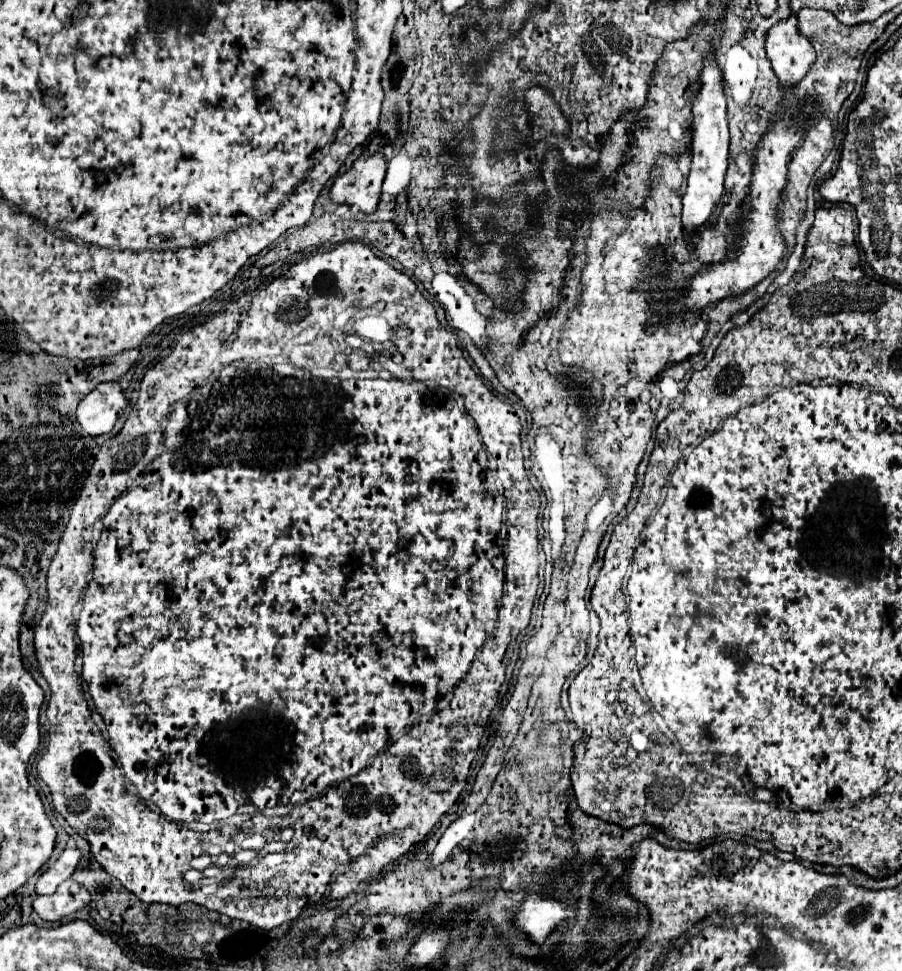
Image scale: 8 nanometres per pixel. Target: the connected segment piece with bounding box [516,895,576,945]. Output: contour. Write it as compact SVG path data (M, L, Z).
M526 895L522 909L516 915L516 925L524 929L534 943L540 945L560 921L574 921L574 917L576 909L564 907L560 901L548 895Z

